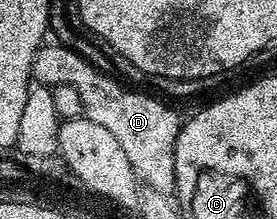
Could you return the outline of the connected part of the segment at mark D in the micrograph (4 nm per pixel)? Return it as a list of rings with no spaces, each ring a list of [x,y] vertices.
[[[58,42],[44,43],[35,56],[31,67],[34,79],[43,86],[68,84],[81,94],[83,115],[98,122],[117,138],[125,158],[129,158],[136,177],[148,183],[147,186],[157,192],[168,194],[175,192],[175,147],[181,127],[181,119],[167,104],[154,100],[151,96],[142,96],[139,92],[130,92],[130,87],[122,88],[118,79],[94,68],[84,56],[69,50],[66,44]]]

